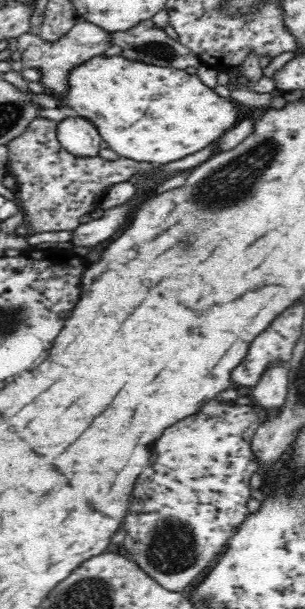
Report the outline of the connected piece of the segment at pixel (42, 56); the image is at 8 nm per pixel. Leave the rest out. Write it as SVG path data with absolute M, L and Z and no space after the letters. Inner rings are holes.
M79 21L72 29L56 43L46 43L40 36L32 33L24 33L17 37L17 47L21 55L24 68L34 67L42 72L40 80L46 87L48 93L54 97L62 95L67 90L67 75L73 65L85 62L94 56L99 56L114 45L114 36L110 30L102 29L98 24L90 21Z

